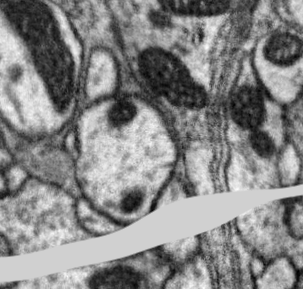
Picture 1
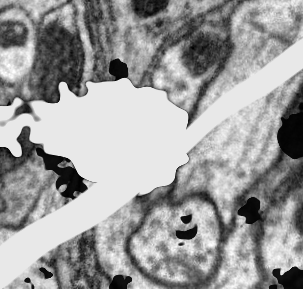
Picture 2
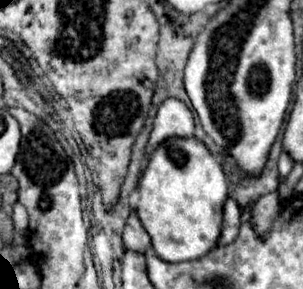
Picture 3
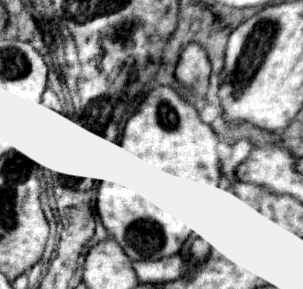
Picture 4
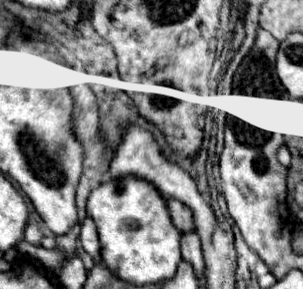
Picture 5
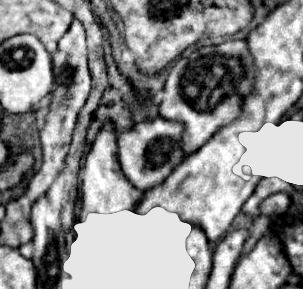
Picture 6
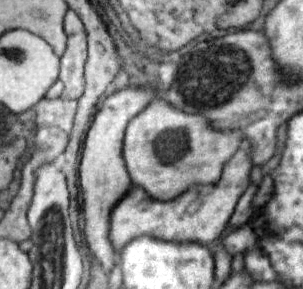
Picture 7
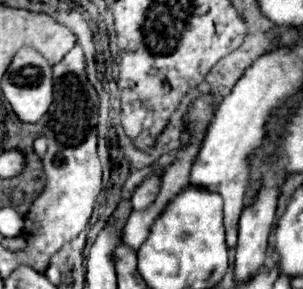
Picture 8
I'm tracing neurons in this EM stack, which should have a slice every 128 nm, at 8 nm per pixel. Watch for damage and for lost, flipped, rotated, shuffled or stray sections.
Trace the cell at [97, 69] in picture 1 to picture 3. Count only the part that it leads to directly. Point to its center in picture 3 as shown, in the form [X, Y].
[174, 119]

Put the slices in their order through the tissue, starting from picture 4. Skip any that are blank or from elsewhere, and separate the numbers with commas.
4, 1, 3, 5, 8, 2, 6, 7

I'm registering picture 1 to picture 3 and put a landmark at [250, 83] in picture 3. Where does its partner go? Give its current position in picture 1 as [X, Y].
[22, 78]

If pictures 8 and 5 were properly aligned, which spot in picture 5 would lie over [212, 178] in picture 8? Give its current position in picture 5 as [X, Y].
[102, 186]

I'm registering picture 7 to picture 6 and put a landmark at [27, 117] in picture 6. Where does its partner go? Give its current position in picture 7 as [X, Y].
[26, 115]

